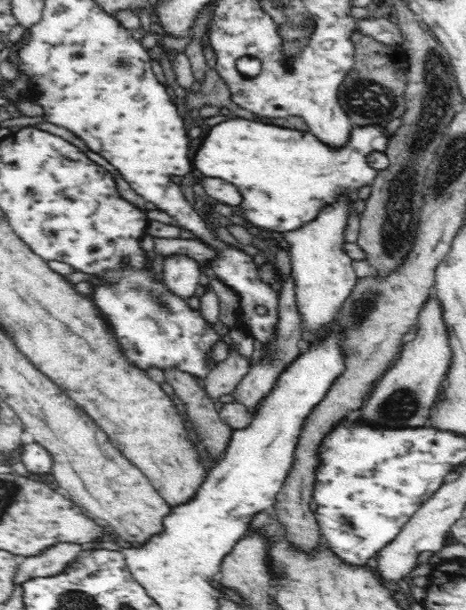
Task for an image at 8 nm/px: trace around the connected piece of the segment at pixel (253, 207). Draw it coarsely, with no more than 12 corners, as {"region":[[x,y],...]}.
{"region":[[236,118],[194,158],[283,233],[372,186],[367,157],[392,135],[354,126],[332,149],[312,134]]}

